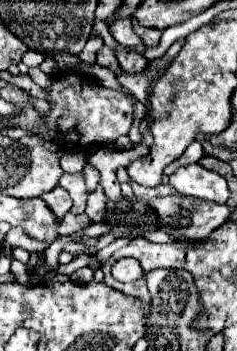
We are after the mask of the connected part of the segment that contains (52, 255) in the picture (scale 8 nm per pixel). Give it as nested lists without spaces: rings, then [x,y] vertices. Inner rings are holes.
[[[60,237],[58,241],[54,241],[46,251],[44,251],[44,263],[46,263],[46,267],[48,269],[52,269],[52,271],[56,271],[58,269],[58,255],[60,255],[60,251],[64,249],[64,245],[66,243],[70,243],[72,239],[70,237]]]

